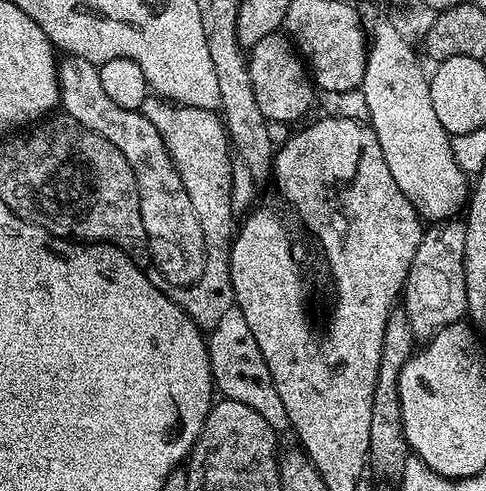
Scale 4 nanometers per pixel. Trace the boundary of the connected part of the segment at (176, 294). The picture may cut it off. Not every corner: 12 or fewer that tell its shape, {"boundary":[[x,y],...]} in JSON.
{"boundary":[[150,95],[139,113],[166,143],[198,215],[202,275],[172,302],[211,330],[236,296],[232,166],[223,120]]}

